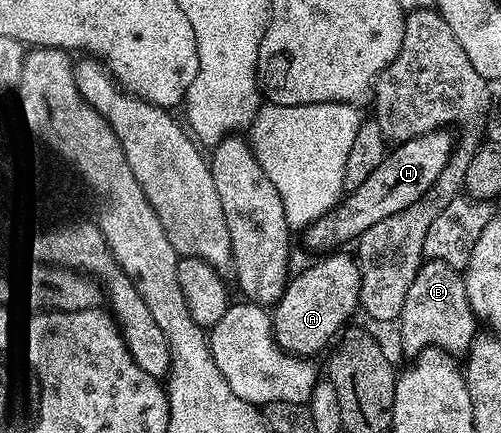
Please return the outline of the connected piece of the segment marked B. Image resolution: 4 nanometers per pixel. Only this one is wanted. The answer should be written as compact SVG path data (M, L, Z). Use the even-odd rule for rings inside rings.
M423 261L416 272L416 280L412 280L412 288L408 288L400 325L402 350L409 356L416 356L422 350L431 348L447 350L455 356L465 355L480 327L479 319L468 300L465 277L443 262Z

